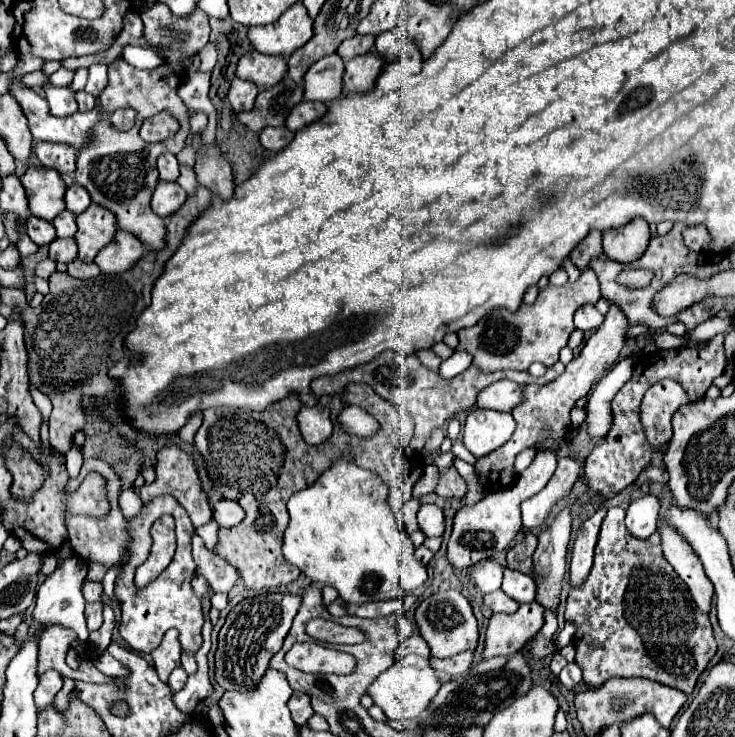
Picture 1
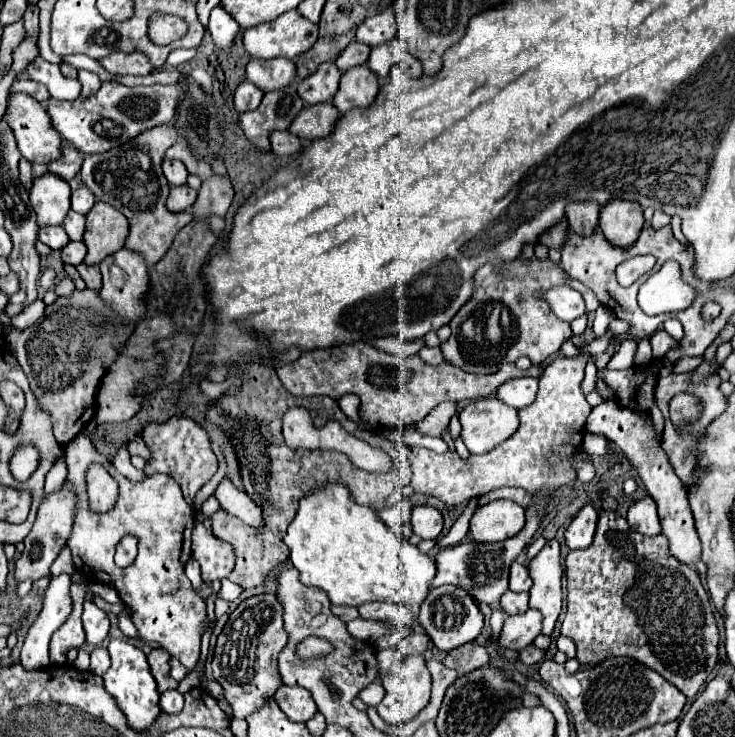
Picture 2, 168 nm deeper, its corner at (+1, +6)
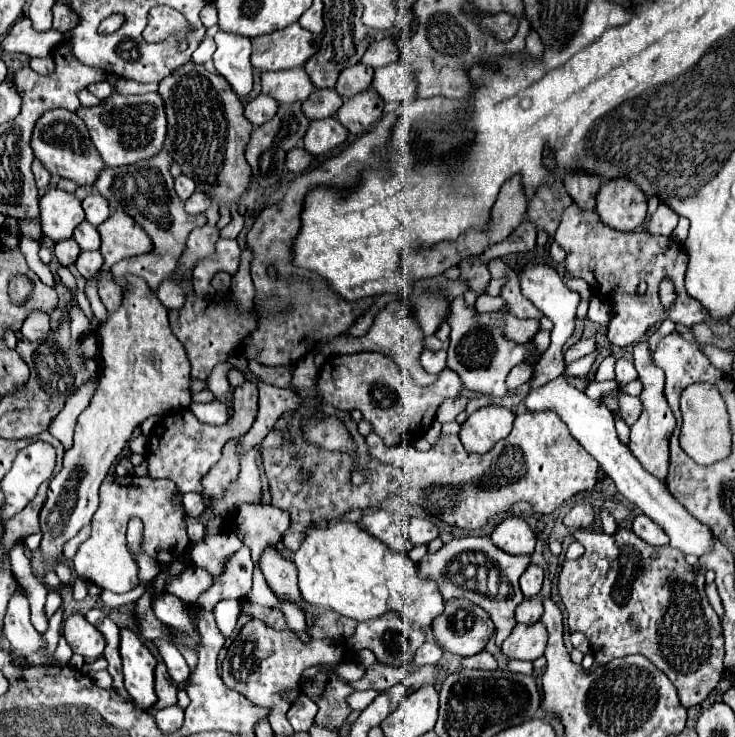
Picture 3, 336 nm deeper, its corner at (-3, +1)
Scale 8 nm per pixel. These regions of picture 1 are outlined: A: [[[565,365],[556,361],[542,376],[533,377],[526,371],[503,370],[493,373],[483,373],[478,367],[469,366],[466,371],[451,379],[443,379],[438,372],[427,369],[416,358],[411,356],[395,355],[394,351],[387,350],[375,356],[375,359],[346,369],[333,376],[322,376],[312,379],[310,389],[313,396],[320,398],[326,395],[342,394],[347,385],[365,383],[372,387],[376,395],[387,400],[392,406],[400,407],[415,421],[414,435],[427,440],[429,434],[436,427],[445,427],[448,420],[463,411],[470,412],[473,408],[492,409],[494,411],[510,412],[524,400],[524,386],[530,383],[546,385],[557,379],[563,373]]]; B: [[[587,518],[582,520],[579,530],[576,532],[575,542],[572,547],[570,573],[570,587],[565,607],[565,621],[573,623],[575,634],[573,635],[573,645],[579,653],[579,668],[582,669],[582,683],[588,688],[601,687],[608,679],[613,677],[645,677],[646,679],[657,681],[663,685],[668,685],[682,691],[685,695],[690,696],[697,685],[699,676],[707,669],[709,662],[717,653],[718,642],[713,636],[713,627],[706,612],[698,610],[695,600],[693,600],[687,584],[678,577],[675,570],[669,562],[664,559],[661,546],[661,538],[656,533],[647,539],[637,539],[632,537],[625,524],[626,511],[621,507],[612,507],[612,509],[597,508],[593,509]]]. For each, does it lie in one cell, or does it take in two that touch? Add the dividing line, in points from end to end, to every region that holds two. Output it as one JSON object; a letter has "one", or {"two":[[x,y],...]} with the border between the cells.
{"A":{"two":[[523,386],[519,382],[509,379],[497,380],[488,384],[476,396],[476,407]]},"B":{"two":[[608,510],[600,523],[594,544],[593,562],[588,573],[580,583],[571,588]]}}

